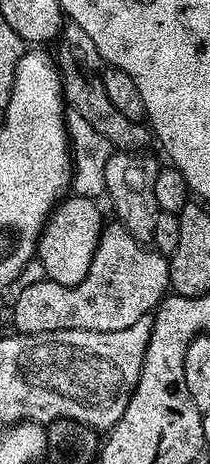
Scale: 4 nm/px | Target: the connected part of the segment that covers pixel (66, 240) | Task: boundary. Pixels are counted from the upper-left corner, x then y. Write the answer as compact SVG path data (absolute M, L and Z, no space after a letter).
M68 195L53 208L40 230L38 258L44 268L43 276L59 285L77 285L86 279L94 251L100 242L100 209L91 197Z

